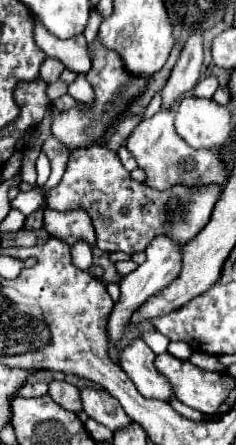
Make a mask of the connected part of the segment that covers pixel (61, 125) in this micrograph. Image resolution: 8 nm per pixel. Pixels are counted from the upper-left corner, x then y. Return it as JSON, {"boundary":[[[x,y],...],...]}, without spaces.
{"boundary":[[[95,38],[93,44],[87,46],[87,50],[89,50],[89,56],[91,56],[91,70],[87,72],[86,78],[88,82],[91,82],[91,86],[95,90],[95,100],[91,104],[87,104],[85,110],[71,108],[67,112],[57,114],[53,124],[51,124],[53,136],[61,144],[65,144],[69,150],[89,148],[95,142],[99,142],[107,134],[111,122],[117,120],[143,94],[143,90],[151,84],[151,76],[129,74],[125,70],[125,64],[123,64],[121,56],[115,50],[107,50],[99,42],[99,38]]]}

